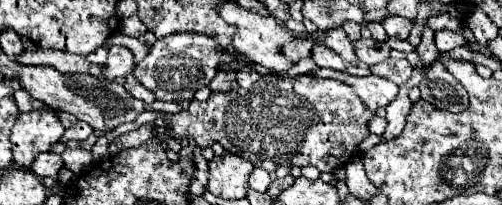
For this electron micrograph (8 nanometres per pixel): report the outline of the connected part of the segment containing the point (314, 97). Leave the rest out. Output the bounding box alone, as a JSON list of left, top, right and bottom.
[165,75,373,173]

